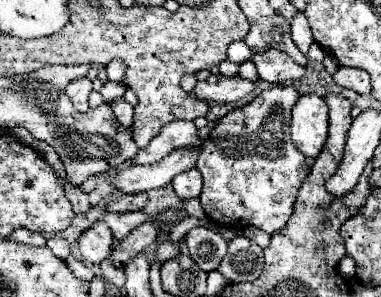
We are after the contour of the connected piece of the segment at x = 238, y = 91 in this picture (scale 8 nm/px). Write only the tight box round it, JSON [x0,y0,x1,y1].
[190,74,254,102]

